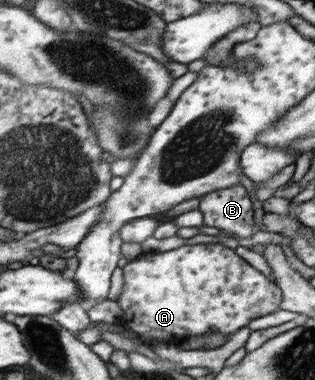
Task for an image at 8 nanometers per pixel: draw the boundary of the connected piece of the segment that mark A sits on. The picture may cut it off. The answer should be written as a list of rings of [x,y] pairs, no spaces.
[[[219,243],[182,245],[164,253],[141,253],[124,267],[125,285],[117,303],[123,309],[119,324],[130,329],[146,343],[177,343],[193,335],[207,333],[237,333],[247,327],[253,319],[265,317],[277,311],[283,303],[283,293],[261,271],[257,271],[234,249]]]

